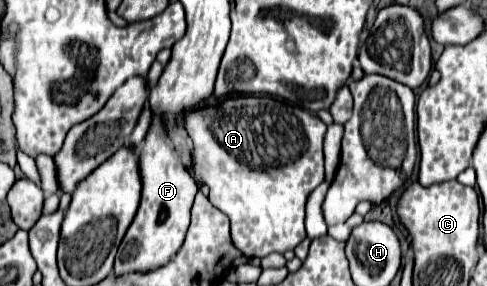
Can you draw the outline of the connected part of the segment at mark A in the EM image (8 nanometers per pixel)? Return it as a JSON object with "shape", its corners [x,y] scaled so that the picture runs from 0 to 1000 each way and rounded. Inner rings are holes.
{"shape":[[[480,339],[480,346],[460,346],[448,353],[439,367],[423,367],[415,381],[402,388],[386,388],[378,395],[378,444],[394,486],[398,507],[398,591],[386,584],[386,598],[394,605],[394,619],[402,626],[402,640],[423,640],[431,654],[431,703],[444,731],[452,731],[460,752],[468,752],[472,766],[472,815],[476,815],[476,850],[505,892],[505,899],[546,899],[554,885],[583,885],[591,871],[608,871],[608,857],[616,857],[628,836],[628,808],[624,808],[624,717],[632,696],[632,675],[641,661],[649,661],[649,647],[657,647],[657,633],[665,633],[665,472],[669,472],[669,437],[657,423],[657,409],[649,409],[637,388],[624,388],[608,367],[591,367],[579,360],[571,339]]]}

